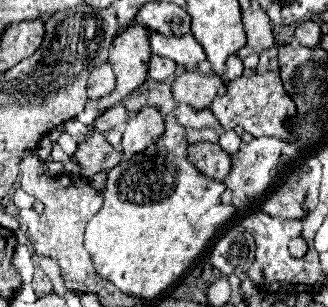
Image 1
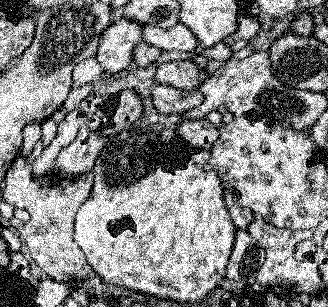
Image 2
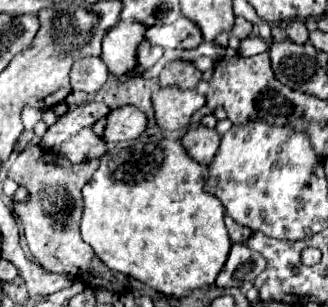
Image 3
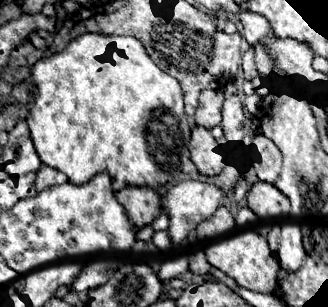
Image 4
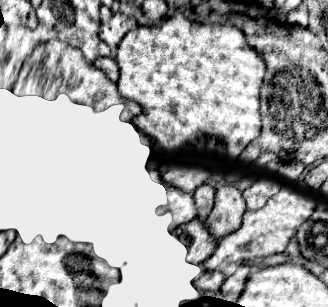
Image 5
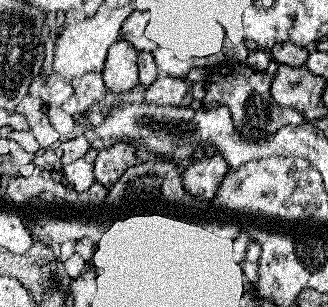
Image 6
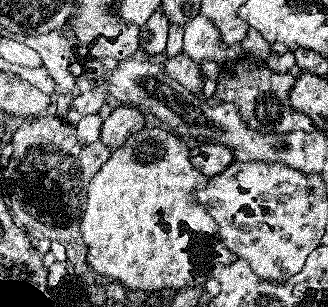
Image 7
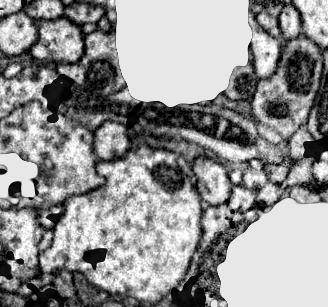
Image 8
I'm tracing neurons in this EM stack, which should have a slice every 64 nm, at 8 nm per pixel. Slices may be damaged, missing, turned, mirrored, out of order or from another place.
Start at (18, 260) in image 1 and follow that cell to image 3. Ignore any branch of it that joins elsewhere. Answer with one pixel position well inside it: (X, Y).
(6, 271)

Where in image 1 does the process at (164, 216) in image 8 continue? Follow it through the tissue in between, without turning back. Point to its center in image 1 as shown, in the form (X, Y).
(165, 239)

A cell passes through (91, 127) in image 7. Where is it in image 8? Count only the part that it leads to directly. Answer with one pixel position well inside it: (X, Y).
(240, 199)

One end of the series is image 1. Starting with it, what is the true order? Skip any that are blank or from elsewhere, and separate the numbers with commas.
1, 2, 3, 4, 5, 6, 7, 8

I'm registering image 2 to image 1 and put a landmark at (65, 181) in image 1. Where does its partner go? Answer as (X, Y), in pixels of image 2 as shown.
(46, 187)

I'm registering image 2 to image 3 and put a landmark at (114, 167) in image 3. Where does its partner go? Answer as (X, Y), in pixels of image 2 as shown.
(114, 169)

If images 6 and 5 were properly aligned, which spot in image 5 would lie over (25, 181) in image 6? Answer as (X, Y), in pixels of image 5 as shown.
(322, 154)

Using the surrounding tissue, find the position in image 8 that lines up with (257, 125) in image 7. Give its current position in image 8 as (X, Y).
(99, 91)

